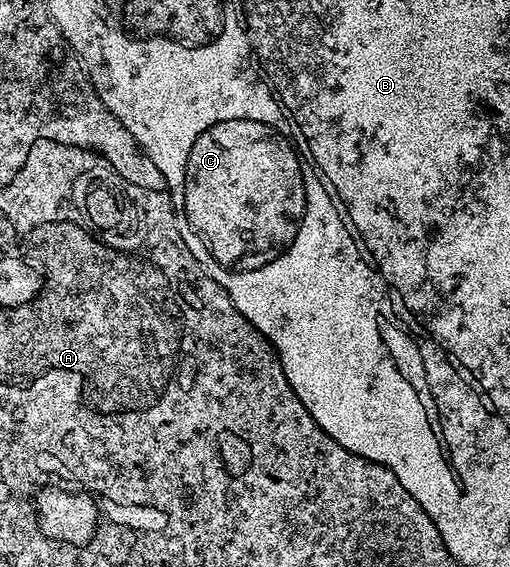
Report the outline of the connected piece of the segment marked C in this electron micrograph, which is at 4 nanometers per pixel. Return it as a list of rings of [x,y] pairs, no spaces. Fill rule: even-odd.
[[[228,115],[228,119],[216,119],[216,123],[208,123],[208,127],[200,127],[196,135],[192,135],[192,143],[188,143],[188,155],[184,155],[184,179],[180,179],[180,203],[176,206],[178,223],[188,223],[188,231],[200,239],[200,247],[204,247],[204,255],[220,267],[220,271],[228,271],[228,275],[256,275],[256,271],[264,271],[264,267],[272,267],[272,263],[280,263],[292,247],[296,247],[296,239],[300,239],[300,231],[304,231],[304,219],[308,219],[308,171],[304,171],[304,151],[300,151],[300,143],[284,131],[284,127],[276,127],[276,123],[268,123],[268,119],[252,119],[252,115]]]

